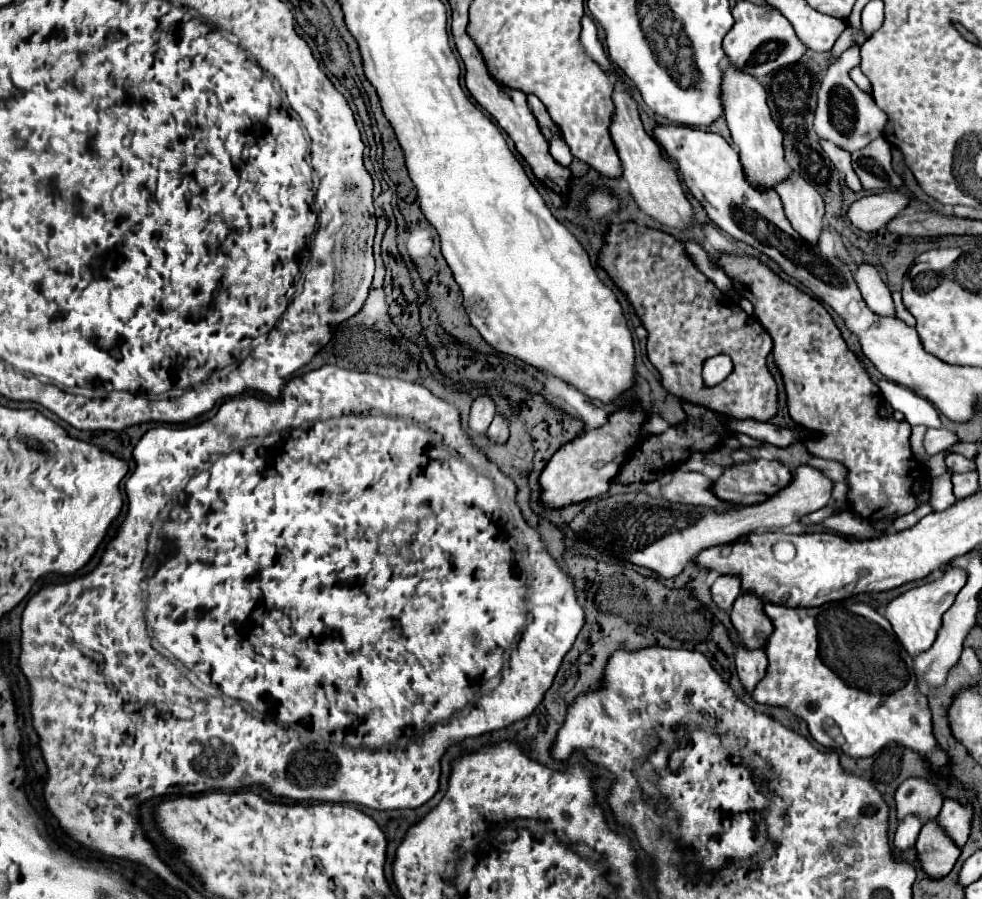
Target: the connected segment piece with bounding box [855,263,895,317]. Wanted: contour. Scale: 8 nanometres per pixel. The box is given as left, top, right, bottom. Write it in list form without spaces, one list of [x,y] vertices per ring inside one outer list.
[[[861,263],[855,271],[855,279],[859,285],[859,291],[869,305],[871,311],[881,313],[881,315],[895,315],[893,313],[893,301],[891,301],[891,291],[883,277],[879,275],[879,269],[871,263]]]

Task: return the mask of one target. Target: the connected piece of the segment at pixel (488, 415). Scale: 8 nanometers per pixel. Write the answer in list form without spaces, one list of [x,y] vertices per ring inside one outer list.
[[[479,395],[473,401],[471,415],[469,415],[469,431],[471,433],[485,433],[489,423],[495,417],[495,403],[491,395]]]

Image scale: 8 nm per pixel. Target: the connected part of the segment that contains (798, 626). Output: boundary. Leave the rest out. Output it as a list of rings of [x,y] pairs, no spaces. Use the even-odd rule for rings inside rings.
[[[831,601],[819,607],[785,607],[765,603],[765,613],[773,623],[773,633],[767,639],[767,673],[753,691],[753,699],[763,705],[785,705],[797,717],[805,719],[811,737],[827,747],[849,757],[871,757],[883,745],[895,741],[909,749],[919,749],[931,757],[931,767],[941,771],[949,759],[941,751],[931,733],[931,711],[927,697],[917,689],[917,677],[911,659],[897,641],[891,623],[867,603]]]

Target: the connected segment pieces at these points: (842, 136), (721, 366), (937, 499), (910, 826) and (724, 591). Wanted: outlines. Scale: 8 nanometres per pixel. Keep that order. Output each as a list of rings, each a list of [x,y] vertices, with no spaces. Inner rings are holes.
[[[859,47],[847,49],[841,59],[829,69],[829,75],[825,75],[819,93],[817,93],[817,109],[815,109],[815,131],[819,137],[827,141],[835,141],[835,145],[847,149],[853,153],[855,149],[863,149],[873,139],[881,137],[883,125],[887,123],[887,115],[875,105],[873,97],[869,93],[863,93],[849,77],[849,69],[861,63]]]
[[[717,355],[713,359],[709,359],[703,367],[703,381],[707,383],[707,387],[713,387],[717,383],[721,383],[733,369],[733,363],[727,355]]]
[[[939,475],[933,479],[931,483],[931,505],[933,511],[943,511],[947,507],[951,507],[957,499],[951,491],[951,475]]]
[[[907,815],[899,823],[899,827],[897,827],[897,833],[895,833],[895,851],[905,851],[905,849],[913,847],[921,827],[923,827],[923,821],[921,821],[919,815]]]
[[[719,575],[711,587],[711,593],[713,593],[713,601],[721,609],[731,611],[733,601],[741,593],[741,581],[739,581],[739,577],[733,577],[733,575]]]

